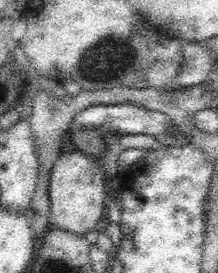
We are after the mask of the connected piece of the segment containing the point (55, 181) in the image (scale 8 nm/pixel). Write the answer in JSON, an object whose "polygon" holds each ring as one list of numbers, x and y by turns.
{"polygon":[[83,151,62,154,51,167,48,184,51,227,57,227,82,235,91,228,99,229,104,224,105,212,110,197,105,191,108,177,97,158]]}

